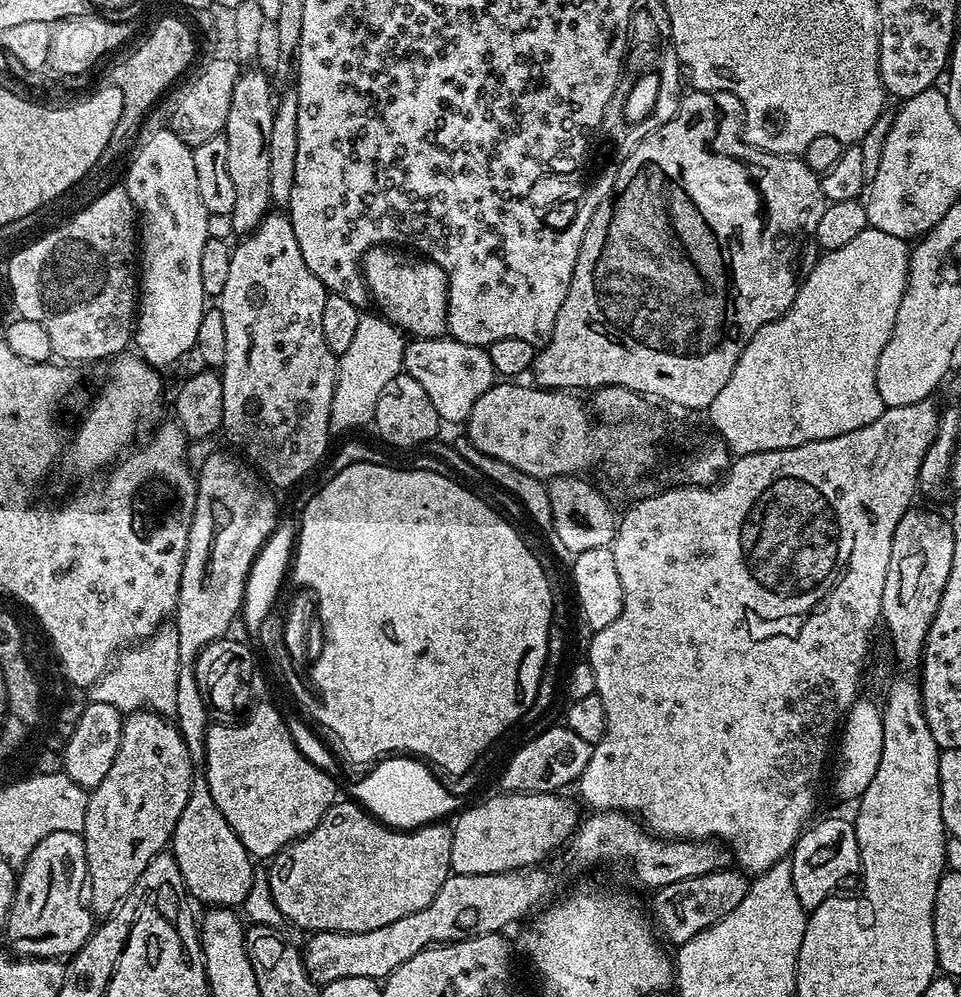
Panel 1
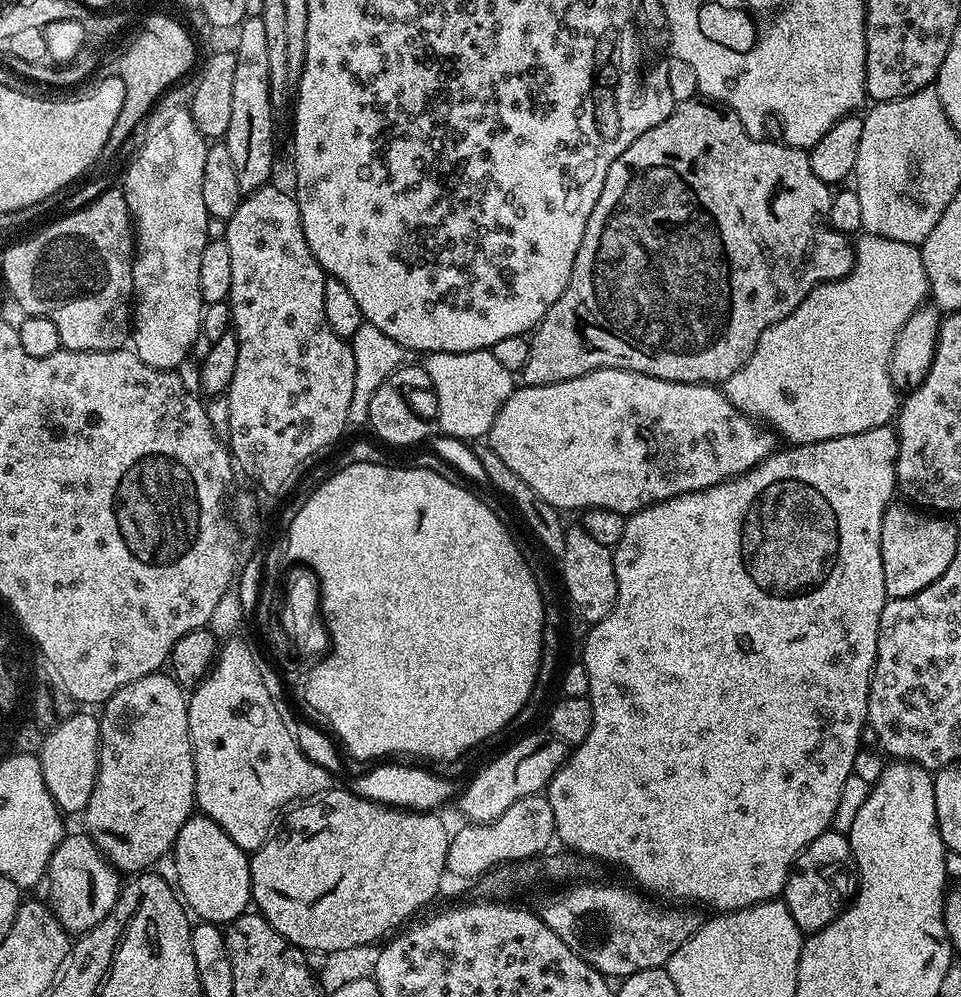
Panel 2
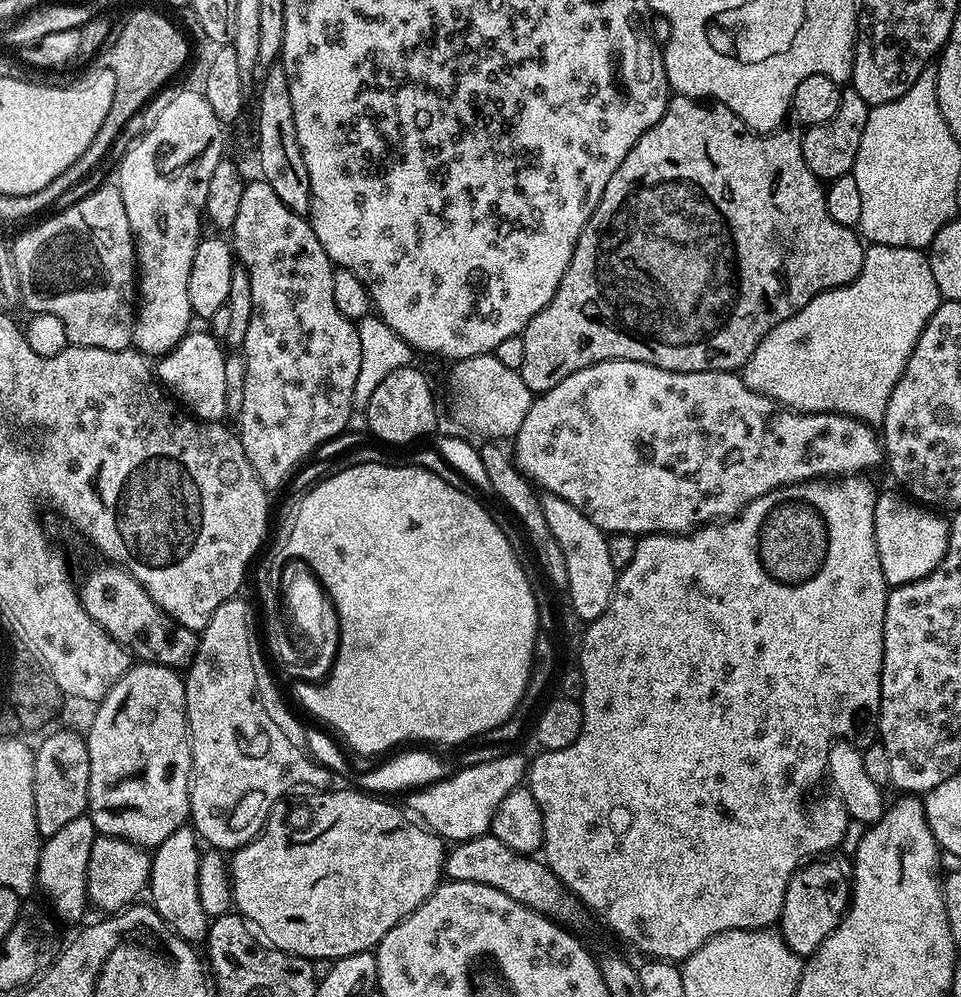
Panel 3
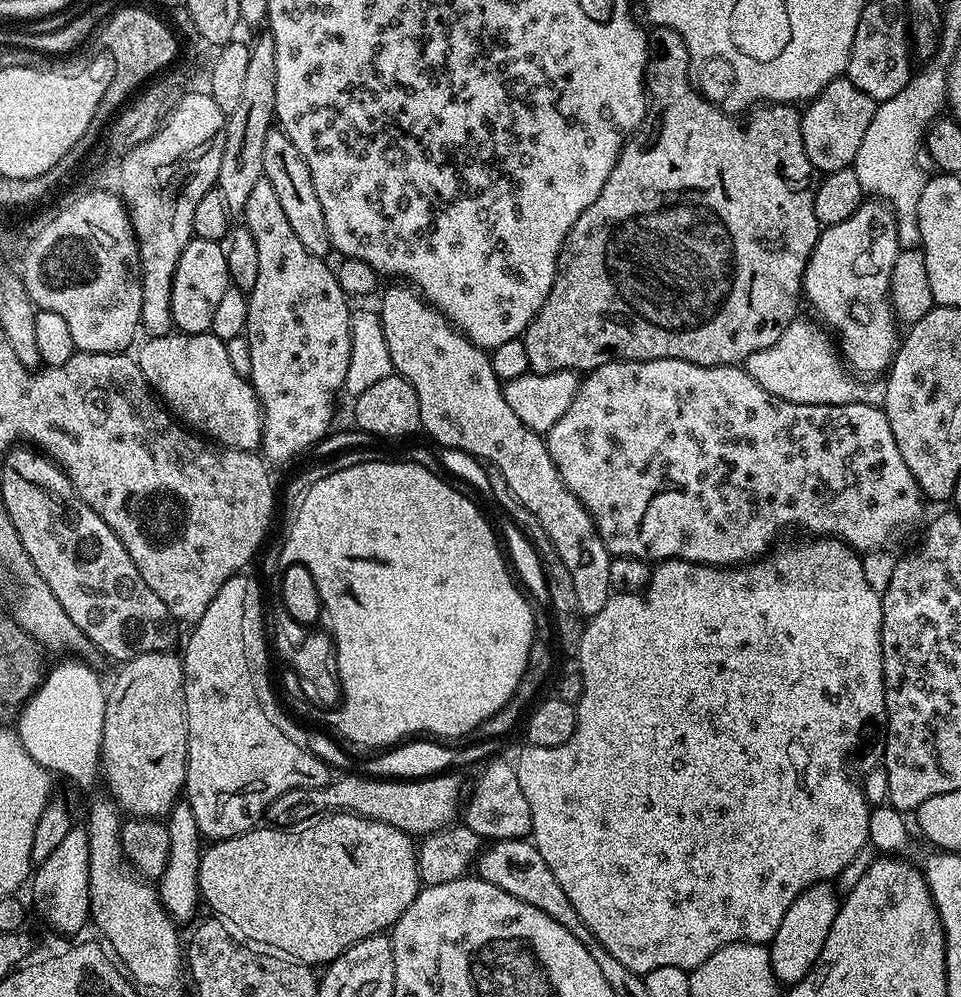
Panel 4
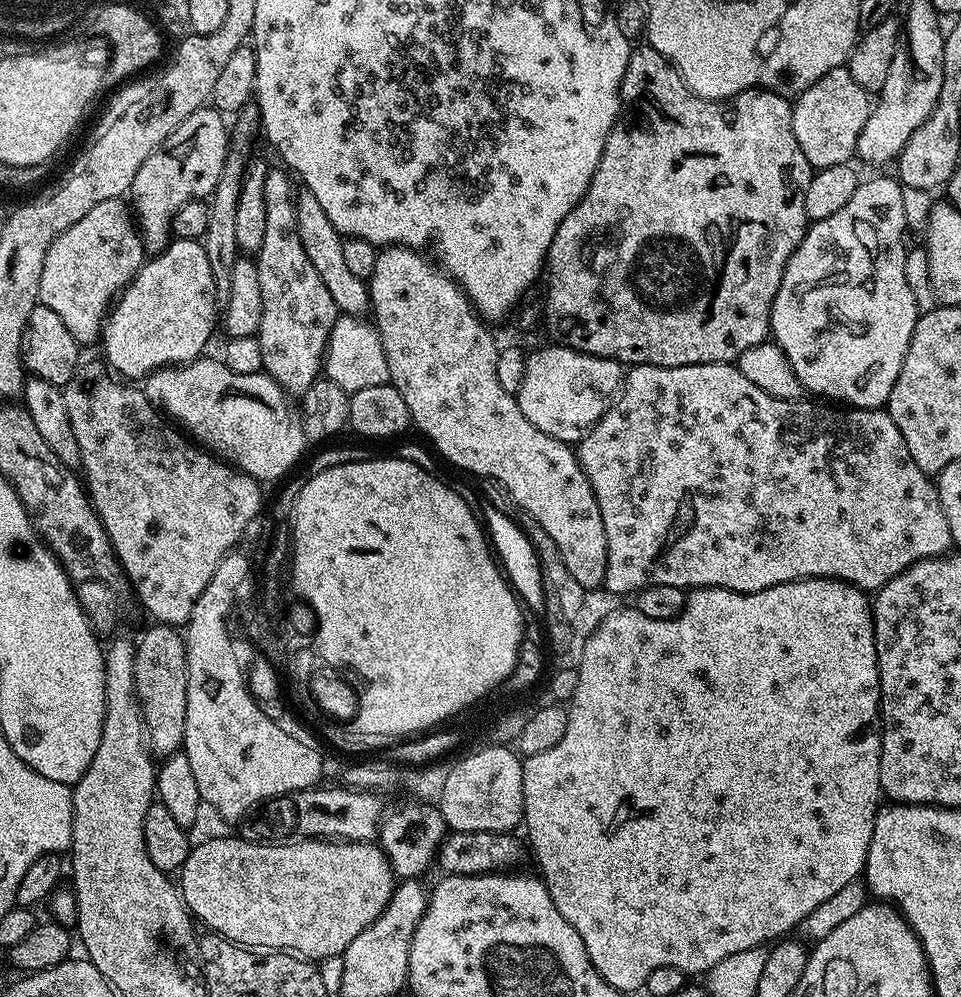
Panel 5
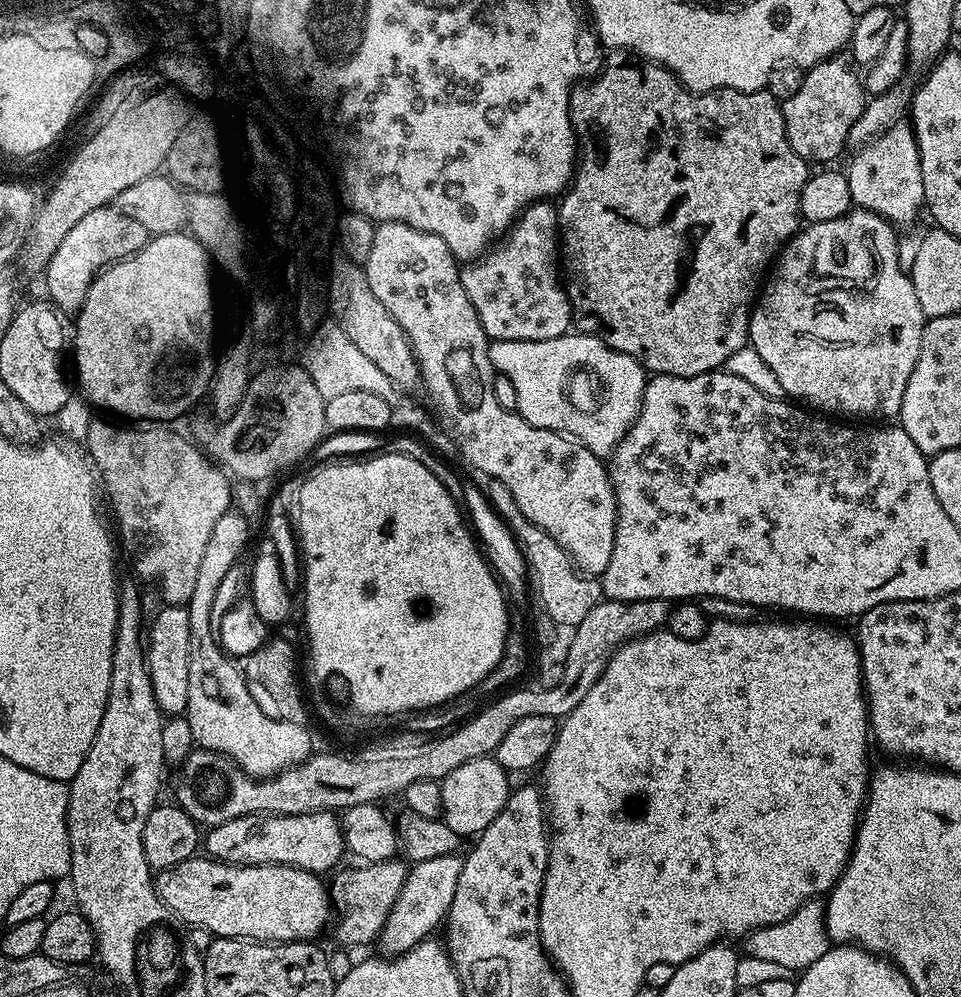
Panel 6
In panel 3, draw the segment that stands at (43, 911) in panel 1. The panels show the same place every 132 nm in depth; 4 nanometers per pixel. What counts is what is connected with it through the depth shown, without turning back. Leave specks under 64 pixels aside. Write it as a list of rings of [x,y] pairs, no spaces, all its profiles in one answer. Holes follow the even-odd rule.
[[[97,835],[90,849],[86,886],[91,907],[101,908],[101,913],[115,914],[139,901],[145,895],[151,878],[152,857],[149,849],[140,848],[128,840]]]

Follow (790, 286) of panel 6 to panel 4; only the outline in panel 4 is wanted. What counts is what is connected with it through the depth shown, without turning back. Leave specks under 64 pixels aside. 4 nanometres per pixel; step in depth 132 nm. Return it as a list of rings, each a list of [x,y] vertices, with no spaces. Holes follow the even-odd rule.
[[[868,198],[844,222],[838,222],[821,231],[818,242],[808,259],[808,264],[805,266],[802,287],[803,299],[809,300],[816,307],[816,312],[820,315],[821,320],[819,323],[829,333],[832,331],[840,339],[838,352],[843,363],[853,373],[864,378],[876,378],[880,371],[881,375],[891,365],[892,357],[896,354],[898,317],[892,306],[890,293],[894,262],[901,251],[898,230],[896,229],[896,215],[892,208],[879,198]]]

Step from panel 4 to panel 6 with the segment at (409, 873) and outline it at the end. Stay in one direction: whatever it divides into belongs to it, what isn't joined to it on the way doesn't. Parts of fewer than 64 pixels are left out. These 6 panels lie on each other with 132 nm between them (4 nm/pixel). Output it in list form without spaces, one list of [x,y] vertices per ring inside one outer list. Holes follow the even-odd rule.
[[[197,854],[173,868],[159,869],[154,887],[165,906],[185,925],[205,928],[213,937],[312,942],[330,924],[330,892],[320,880],[315,872],[285,864],[225,864]]]

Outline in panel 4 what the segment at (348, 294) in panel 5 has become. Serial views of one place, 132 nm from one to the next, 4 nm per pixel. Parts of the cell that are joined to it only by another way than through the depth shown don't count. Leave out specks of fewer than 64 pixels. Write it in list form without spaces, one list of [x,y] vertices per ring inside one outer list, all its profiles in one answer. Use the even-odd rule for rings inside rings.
[[[273,126],[266,134],[266,146],[262,149],[262,166],[264,179],[274,186],[274,195],[294,229],[294,234],[310,254],[324,258],[327,252],[333,251],[330,234],[326,230],[326,214],[322,214],[322,205],[318,203],[318,194],[314,191],[314,178],[310,178],[310,170],[306,170],[306,162],[302,162],[302,154],[294,150],[294,144],[284,136],[279,127]]]

